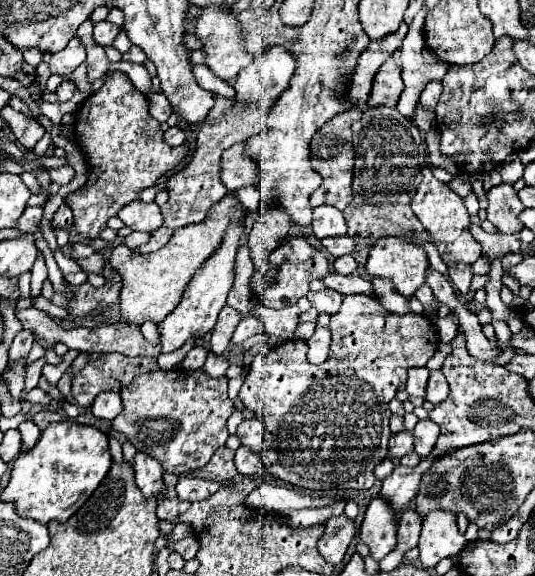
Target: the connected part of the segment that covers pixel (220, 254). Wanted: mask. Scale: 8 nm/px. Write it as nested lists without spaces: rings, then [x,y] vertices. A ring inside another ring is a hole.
[[[232,223],[226,231],[226,237],[220,245],[220,249],[206,261],[206,265],[196,273],[196,277],[192,279],[192,283],[188,285],[180,305],[166,315],[164,321],[158,323],[158,331],[160,331],[160,345],[162,345],[162,353],[172,353],[176,349],[180,349],[190,337],[200,339],[204,335],[208,335],[218,319],[220,309],[226,305],[226,295],[232,289],[234,283],[234,257],[236,251],[240,247],[240,237],[242,237],[242,223]]]

